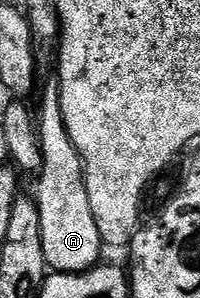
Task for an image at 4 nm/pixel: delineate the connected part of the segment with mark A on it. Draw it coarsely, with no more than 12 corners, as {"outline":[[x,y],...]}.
{"outline":[[58,80],[37,105],[41,243],[57,273],[100,264],[83,160]]}

